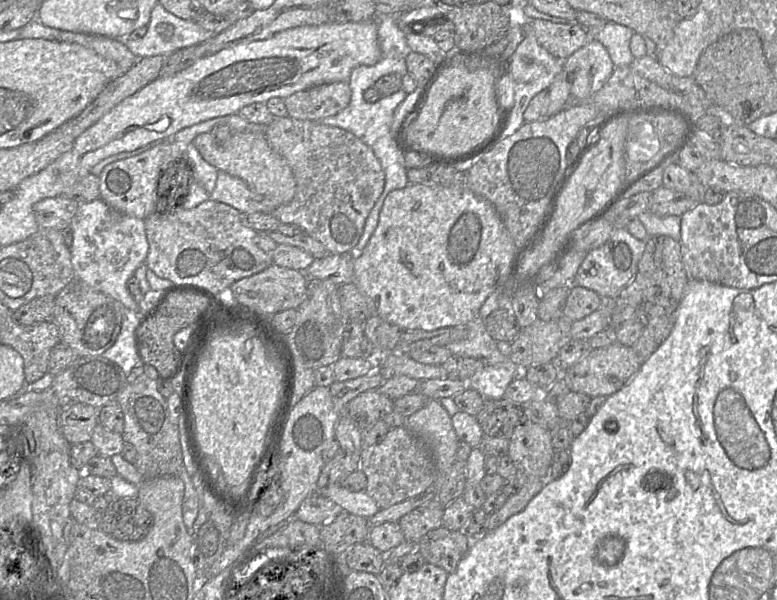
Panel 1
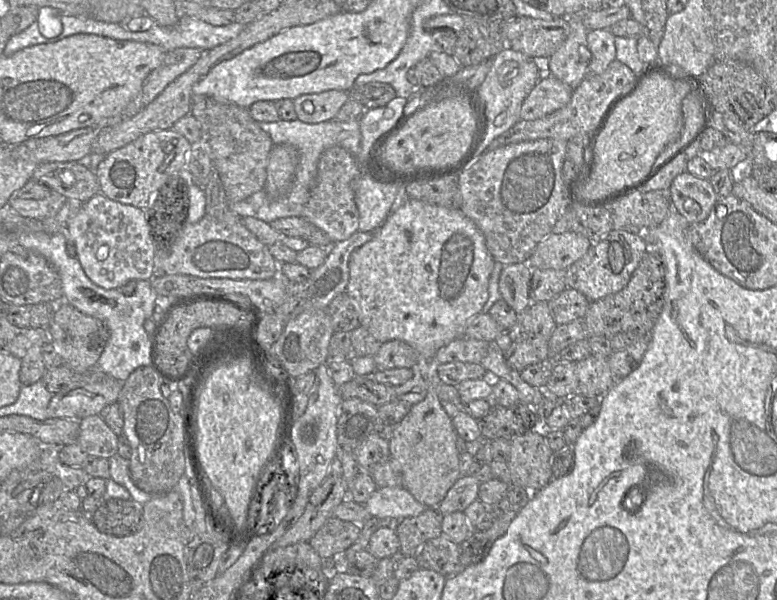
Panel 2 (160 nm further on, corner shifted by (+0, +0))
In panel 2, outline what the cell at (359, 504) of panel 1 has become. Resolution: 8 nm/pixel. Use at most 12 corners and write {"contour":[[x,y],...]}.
{"contour":[[403,486],[377,488],[363,505],[384,523],[428,508]]}

